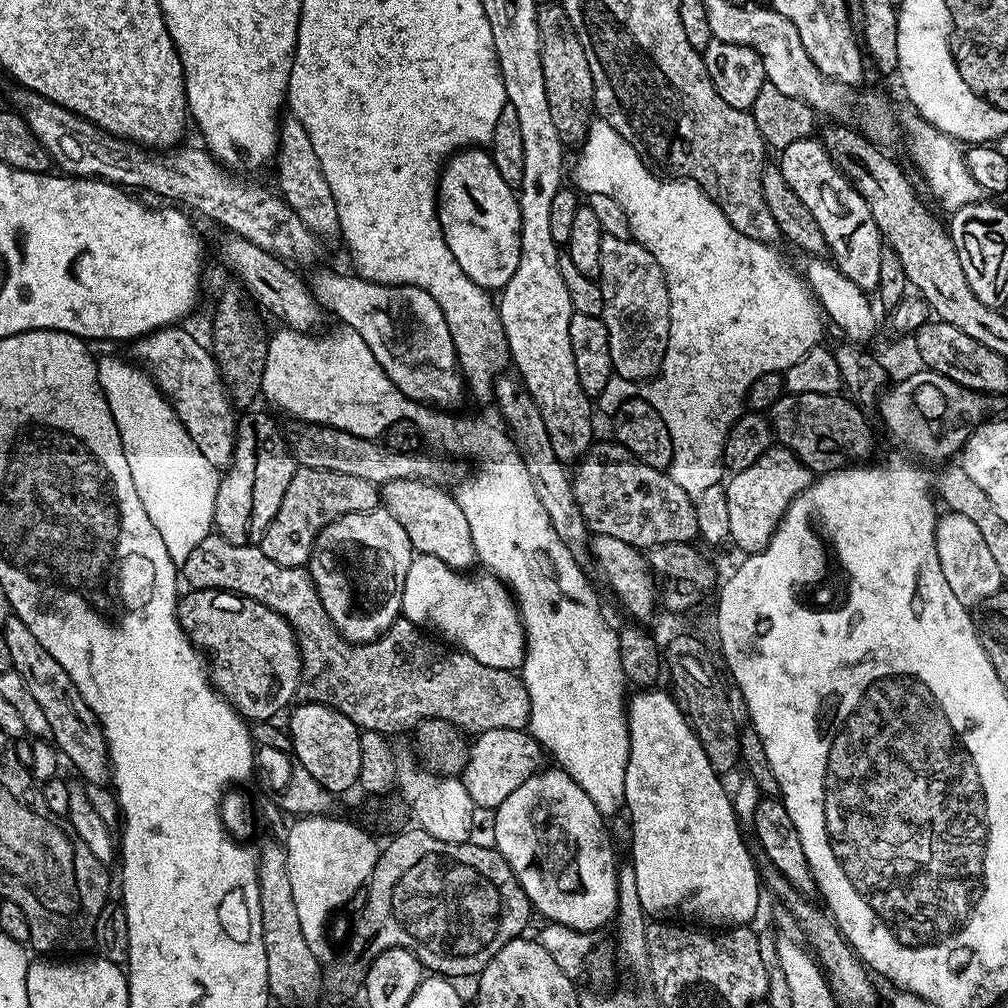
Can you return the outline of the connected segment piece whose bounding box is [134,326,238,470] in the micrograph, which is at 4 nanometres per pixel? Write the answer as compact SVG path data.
M184 326L160 328L149 336L142 336L135 341L135 359L155 380L164 397L172 403L176 417L182 422L186 434L194 438L194 446L202 450L206 462L210 462L217 470L227 469L232 463L232 455L236 453L236 421L232 401L224 388L219 366L212 356L209 345L191 336Z

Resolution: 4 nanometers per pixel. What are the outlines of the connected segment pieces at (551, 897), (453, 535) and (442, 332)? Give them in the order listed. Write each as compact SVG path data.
M551 767L526 778L526 782L522 782L522 786L518 786L518 790L495 809L495 849L508 859L510 870L514 870L522 890L526 890L526 898L539 915L541 912L545 916L545 921L593 933L596 928L611 925L616 919L616 907L620 901L616 885L618 855L612 849L612 840L604 825L607 824L606 818L598 806L590 802L590 794L586 794L568 772Z
M395 480L383 485L382 504L390 514L394 514L394 518L398 518L402 530L406 530L406 538L410 538L419 555L433 556L457 570L468 570L471 564L477 563L470 525L455 495L442 489L440 484L427 484L421 480Z
M326 268L314 273L312 278L310 276L310 287L314 298L329 317L337 316L343 327L354 329L362 342L370 346L370 354L378 358L378 366L382 366L390 382L394 382L403 396L440 410L452 410L463 398L464 392L466 396L466 381L458 367L450 326L442 314L442 306L438 306L438 302L434 302L434 298L430 298L426 290L409 284L375 284L355 274L339 276Z

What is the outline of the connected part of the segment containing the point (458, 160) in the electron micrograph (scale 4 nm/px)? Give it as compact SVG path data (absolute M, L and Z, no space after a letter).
M483 147L466 148L449 156L440 174L440 187L436 190L436 213L450 246L450 254L458 258L458 266L464 273L485 290L503 290L514 275L520 257L520 202L517 193L498 174L498 166L492 164L491 151Z

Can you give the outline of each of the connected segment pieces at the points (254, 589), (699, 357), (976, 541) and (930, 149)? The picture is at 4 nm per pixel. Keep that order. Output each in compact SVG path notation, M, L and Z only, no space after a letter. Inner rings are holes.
M209 534L194 546L194 550L190 550L182 565L182 576L192 583L189 585L193 589L218 588L222 592L236 592L239 596L254 598L270 606L270 610L286 618L286 622L290 622L296 631L296 641L300 644L302 670L297 697L310 704L329 704L331 708L337 708L361 730L389 730L400 723L415 726L423 720L445 720L458 726L465 734L528 727L530 696L526 694L523 679L516 672L482 666L478 658L433 638L427 631L403 618L392 623L377 640L367 640L365 644L348 640L334 626L330 614L326 614L326 606L322 606L322 598L318 598L318 590L307 571L270 562L258 546L235 544L219 534Z
M593 119L588 126L588 133L584 135L584 139L579 145L578 151L580 151L580 157L576 160L577 185L575 184L575 187L584 194L589 192L610 194L610 198L614 198L618 202L618 206L622 206L622 210L626 214L631 239L642 245L650 254L654 254L658 266L662 266L662 274L668 283L670 330L668 331L668 349L664 355L664 366L655 378L639 385L638 395L646 402L650 402L650 406L654 406L654 410L658 410L662 422L666 422L666 430L670 430L670 438L674 446L672 467L670 469L672 480L678 482L678 486L682 486L682 490L686 490L688 496L698 497L704 490L721 483L725 479L724 443L733 422L745 411L745 397L747 397L754 378L762 378L762 374L770 374L771 372L783 373L790 366L794 366L794 362L798 362L798 358L802 358L809 350L817 347L823 341L820 339L824 336L825 314L821 309L821 304L809 289L805 277L799 271L796 273L775 252L777 249L773 245L763 244L754 238L746 238L746 234L734 230L734 226L730 226L726 214L722 214L722 210L718 205L693 180L665 178L663 175L657 174L642 162L642 158L634 150L634 146L630 146L630 142L626 142L626 138L622 138L622 134L618 134L618 130L614 130L614 126L610 126L605 120Z
M945 511L936 521L936 545L942 574L946 574L946 582L950 582L950 590L954 590L954 598L958 598L958 602L975 606L1001 591L1005 581L990 549L986 547L986 541L982 539L982 533L970 518Z
M909 114L904 120L904 136L908 139L908 156L914 167L920 171L922 179L928 183L932 196L947 210L955 210L985 199L986 194L964 161L965 149L957 141L938 131L933 124L928 124L921 116Z

